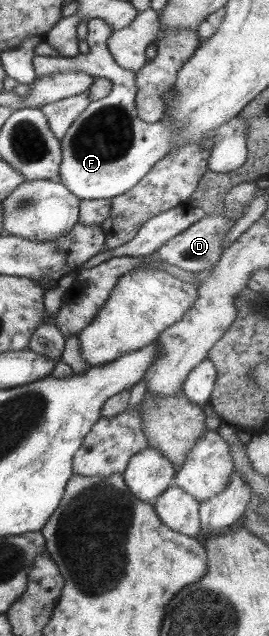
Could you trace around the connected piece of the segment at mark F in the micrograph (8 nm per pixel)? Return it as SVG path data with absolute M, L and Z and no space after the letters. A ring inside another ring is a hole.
M100 18L87 19L87 54L73 57L51 56L38 52L31 58L31 67L36 77L63 73L68 70L86 71L92 76L104 76L112 84L105 98L91 101L71 123L60 140L61 162L59 182L79 200L109 199L133 188L151 167L172 150L174 128L163 119L146 123L136 113L134 97L136 86L134 72L125 70L112 59L107 51L107 38L111 27Z

